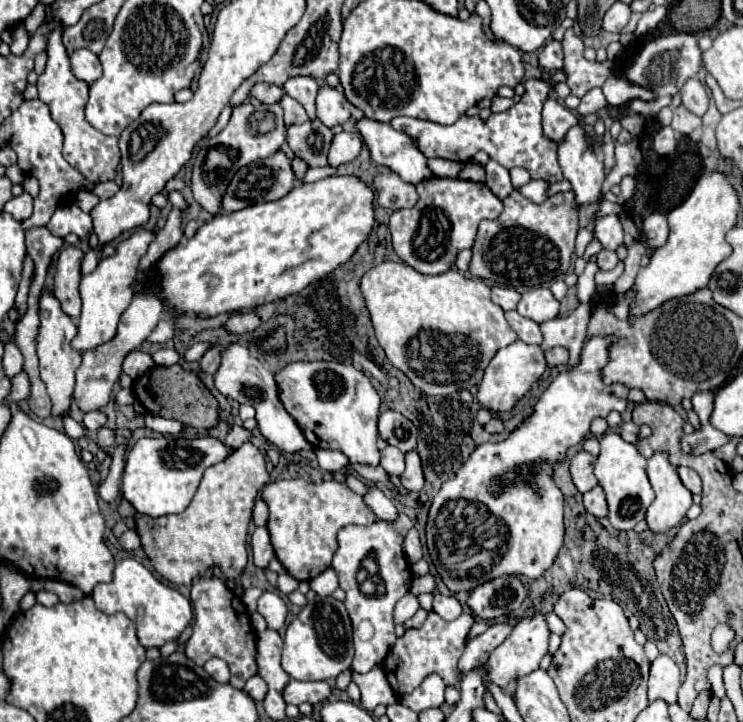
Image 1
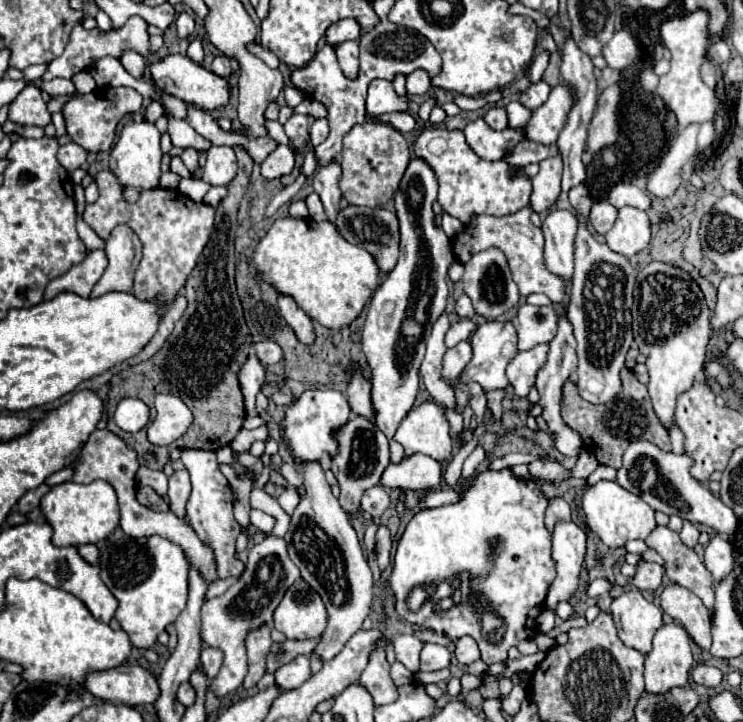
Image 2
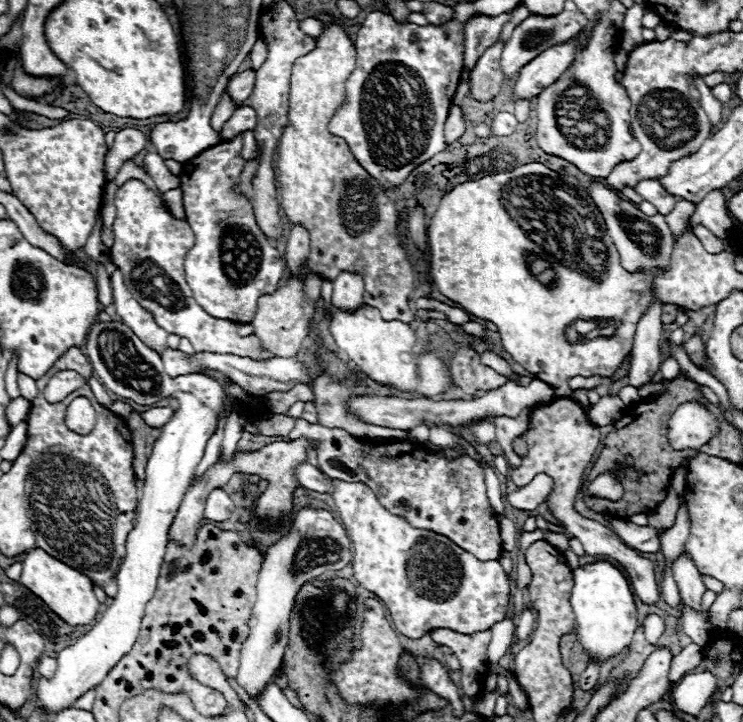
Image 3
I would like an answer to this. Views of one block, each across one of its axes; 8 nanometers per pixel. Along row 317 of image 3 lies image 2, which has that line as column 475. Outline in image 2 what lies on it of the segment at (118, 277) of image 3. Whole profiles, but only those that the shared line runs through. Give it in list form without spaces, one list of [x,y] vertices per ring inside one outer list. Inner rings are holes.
[[[476,118],[466,124],[464,128],[466,142],[470,148],[484,160],[498,160],[508,150],[512,150],[524,136],[512,128],[506,128],[502,132],[490,128],[482,118]]]

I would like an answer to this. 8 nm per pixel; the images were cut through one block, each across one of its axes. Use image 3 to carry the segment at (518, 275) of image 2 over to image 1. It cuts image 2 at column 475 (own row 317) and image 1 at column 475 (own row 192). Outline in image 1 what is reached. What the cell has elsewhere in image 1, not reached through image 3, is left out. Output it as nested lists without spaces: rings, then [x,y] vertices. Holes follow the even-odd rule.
[[[428,178],[416,184],[420,200],[414,208],[396,210],[390,216],[392,246],[396,254],[422,274],[442,274],[454,266],[458,252],[472,248],[480,220],[498,218],[502,202],[490,192],[486,184],[450,180],[450,178]]]

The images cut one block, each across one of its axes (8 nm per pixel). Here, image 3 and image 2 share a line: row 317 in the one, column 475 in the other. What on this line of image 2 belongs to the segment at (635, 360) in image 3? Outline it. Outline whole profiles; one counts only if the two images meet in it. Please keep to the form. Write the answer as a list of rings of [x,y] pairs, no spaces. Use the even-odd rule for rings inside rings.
[[[464,636],[456,642],[456,650],[454,650],[454,656],[460,664],[472,664],[474,660],[480,658],[480,650],[476,646],[476,642],[470,638],[470,636]]]

